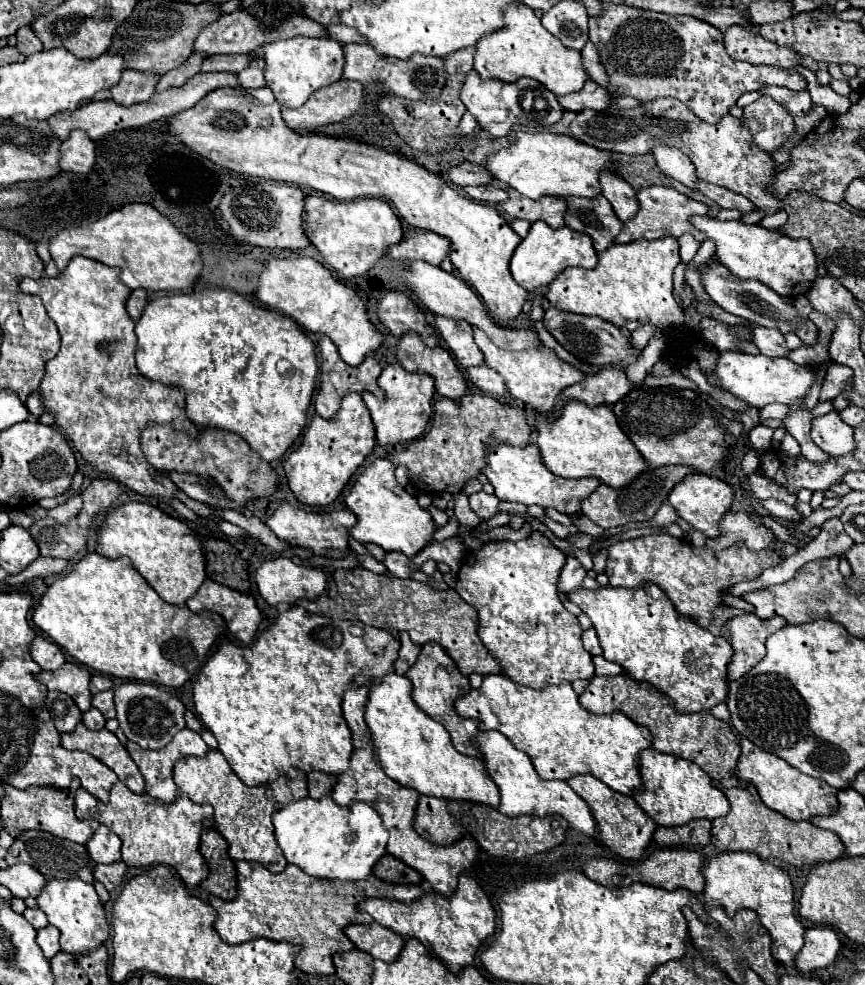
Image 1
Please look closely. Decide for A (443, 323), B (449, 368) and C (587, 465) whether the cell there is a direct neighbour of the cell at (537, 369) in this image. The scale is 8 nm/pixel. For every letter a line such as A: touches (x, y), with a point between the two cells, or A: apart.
A: touches (477, 345)
B: apart
C: touches (544, 411)

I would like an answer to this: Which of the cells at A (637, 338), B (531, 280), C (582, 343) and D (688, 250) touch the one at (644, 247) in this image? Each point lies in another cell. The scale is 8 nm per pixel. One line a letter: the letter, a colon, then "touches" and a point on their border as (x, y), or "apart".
A: touches (643, 325)
B: touches (575, 266)
C: touches (590, 315)
D: touches (678, 250)

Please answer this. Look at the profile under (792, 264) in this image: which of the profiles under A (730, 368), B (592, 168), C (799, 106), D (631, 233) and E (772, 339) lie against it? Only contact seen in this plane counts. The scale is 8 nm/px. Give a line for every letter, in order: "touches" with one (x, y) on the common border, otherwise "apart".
A: apart
B: apart
C: apart
D: touches (694, 225)
E: apart

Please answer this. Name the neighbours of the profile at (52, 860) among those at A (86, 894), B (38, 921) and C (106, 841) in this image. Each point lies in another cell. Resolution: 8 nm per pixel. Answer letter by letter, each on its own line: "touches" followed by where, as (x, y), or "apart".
A: touches (70, 877)
B: apart
C: touches (89, 854)

